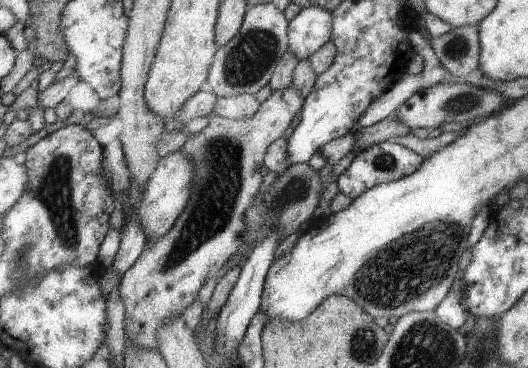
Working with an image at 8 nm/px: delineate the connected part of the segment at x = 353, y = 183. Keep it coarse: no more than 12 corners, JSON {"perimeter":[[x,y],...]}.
{"perimeter":[[392,140],[361,150],[336,178],[356,199],[412,174],[422,156]]}

